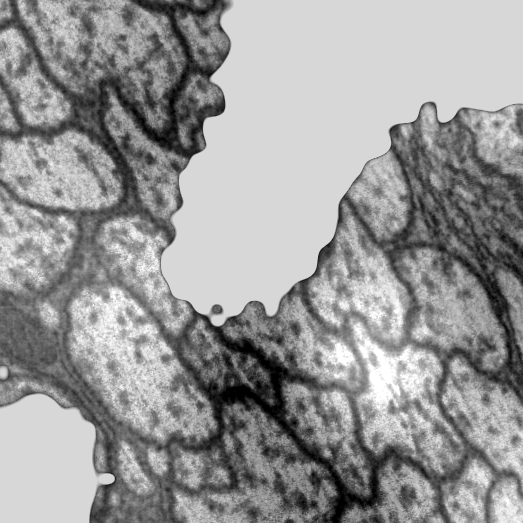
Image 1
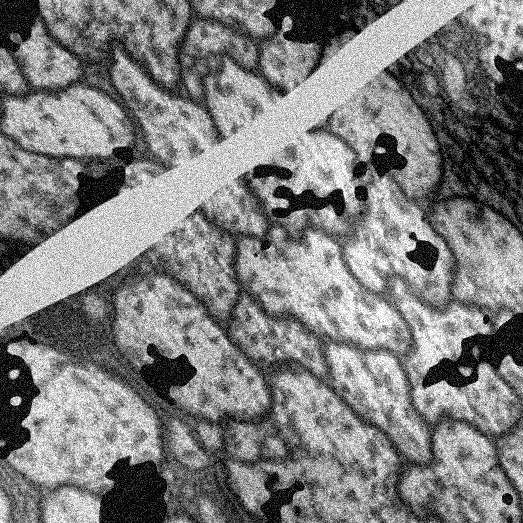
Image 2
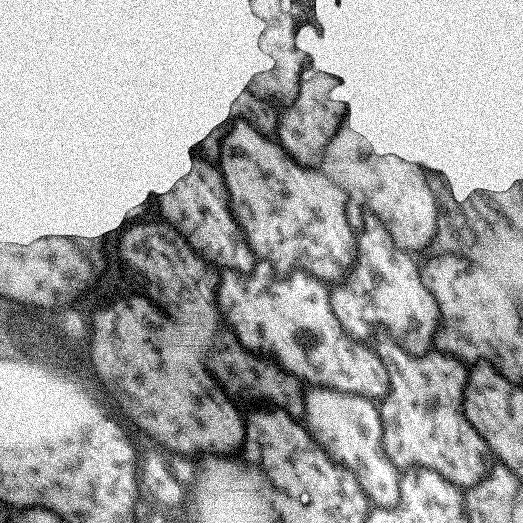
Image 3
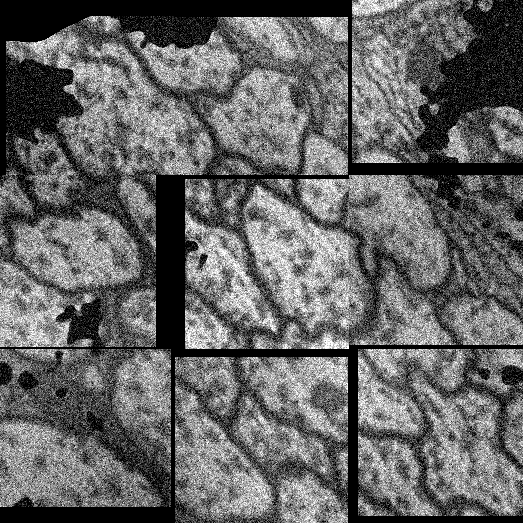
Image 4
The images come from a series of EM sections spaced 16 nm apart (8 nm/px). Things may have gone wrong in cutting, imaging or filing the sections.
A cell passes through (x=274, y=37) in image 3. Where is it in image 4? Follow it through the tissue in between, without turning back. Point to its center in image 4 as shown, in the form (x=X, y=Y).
(x=267, y=115)

